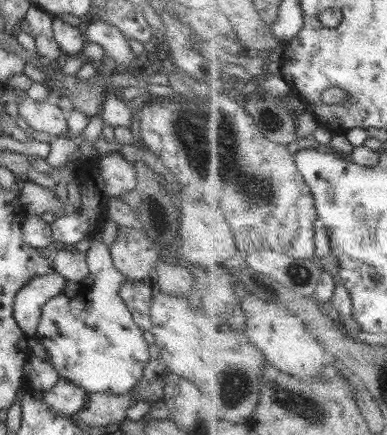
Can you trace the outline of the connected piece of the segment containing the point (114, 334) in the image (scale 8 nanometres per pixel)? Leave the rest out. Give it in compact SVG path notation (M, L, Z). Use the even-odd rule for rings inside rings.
M95 220L88 221L88 233L90 239L90 245L86 250L86 264L88 265L89 271L93 274L93 284L92 287L84 295L75 294L72 298L66 297L64 293L55 294L55 297L47 299L45 303L41 306L41 312L38 321L38 328L36 332L36 339L39 342L39 345L43 347L46 351L46 362L53 367L53 369L58 373L58 377L61 379L67 380L69 383L84 389L86 393L109 393L113 395L129 393L130 390L133 390L133 387L137 384L138 380L142 377L142 371L144 365L150 360L149 353L147 352L148 343L145 342L145 339L142 336L142 330L135 325L132 321L131 314L127 309L127 306L121 298L119 297L120 287L127 280L125 279L122 273L119 273L115 267L113 267L112 257L108 252L108 247L101 242L100 239L100 226L96 225Z

